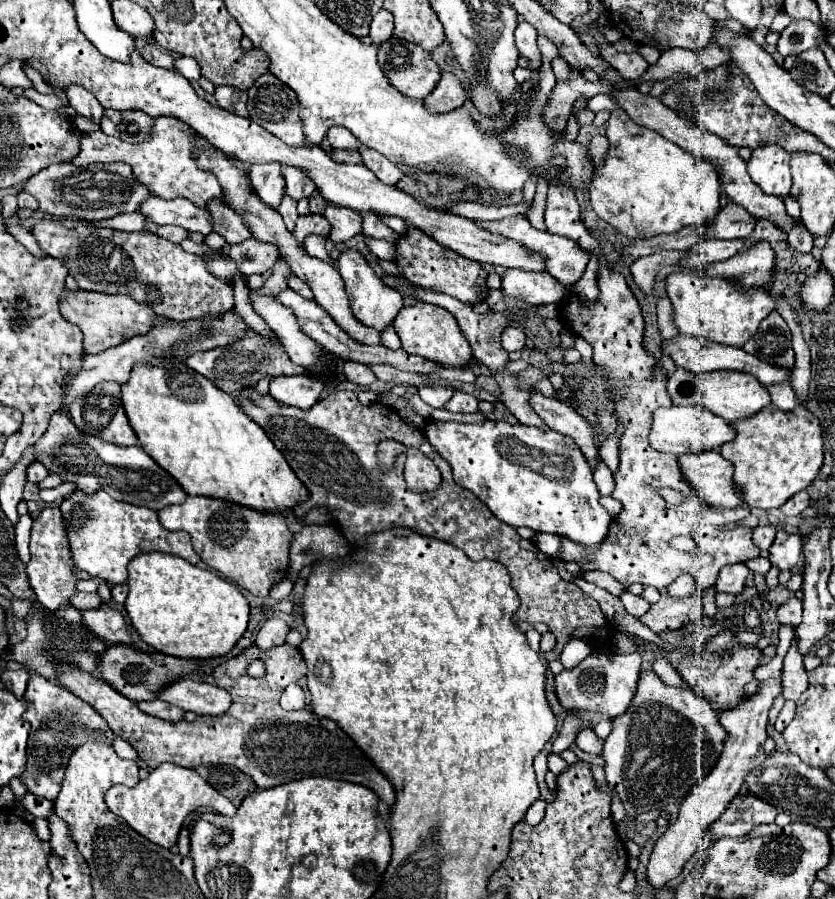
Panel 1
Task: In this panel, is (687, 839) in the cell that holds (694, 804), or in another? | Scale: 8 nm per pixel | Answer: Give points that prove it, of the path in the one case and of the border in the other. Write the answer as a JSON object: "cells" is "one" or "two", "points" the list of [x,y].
{"cells":"one","points":[[694,821]]}

